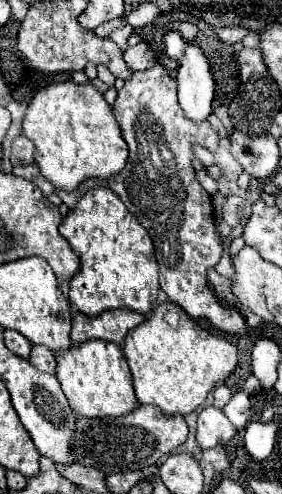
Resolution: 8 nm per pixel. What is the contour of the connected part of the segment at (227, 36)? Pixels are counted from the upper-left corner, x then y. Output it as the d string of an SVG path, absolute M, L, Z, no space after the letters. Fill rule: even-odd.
M225 27L225 29L215 29L215 31L217 31L221 41L231 43L231 45L233 43L241 43L243 37L247 35L247 29L243 29L243 27Z

